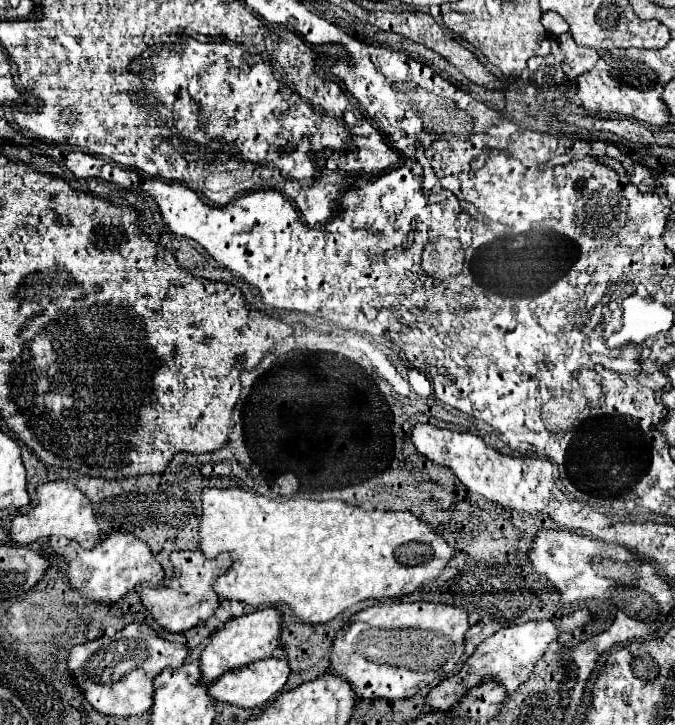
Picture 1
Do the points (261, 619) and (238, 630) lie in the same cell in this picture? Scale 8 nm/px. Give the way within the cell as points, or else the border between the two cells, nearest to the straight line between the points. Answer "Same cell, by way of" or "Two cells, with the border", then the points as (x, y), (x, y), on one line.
Same cell, by way of (249, 620)

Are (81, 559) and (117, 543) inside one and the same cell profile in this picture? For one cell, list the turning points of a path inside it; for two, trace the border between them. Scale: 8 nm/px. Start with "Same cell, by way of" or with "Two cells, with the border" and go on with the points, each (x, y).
Same cell, by way of (103, 561)

